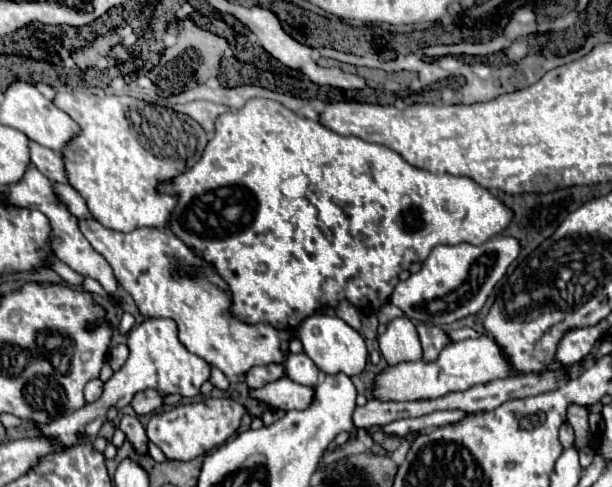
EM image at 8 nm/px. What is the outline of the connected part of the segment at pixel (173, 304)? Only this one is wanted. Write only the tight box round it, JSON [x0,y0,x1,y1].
[78,219,285,377]

